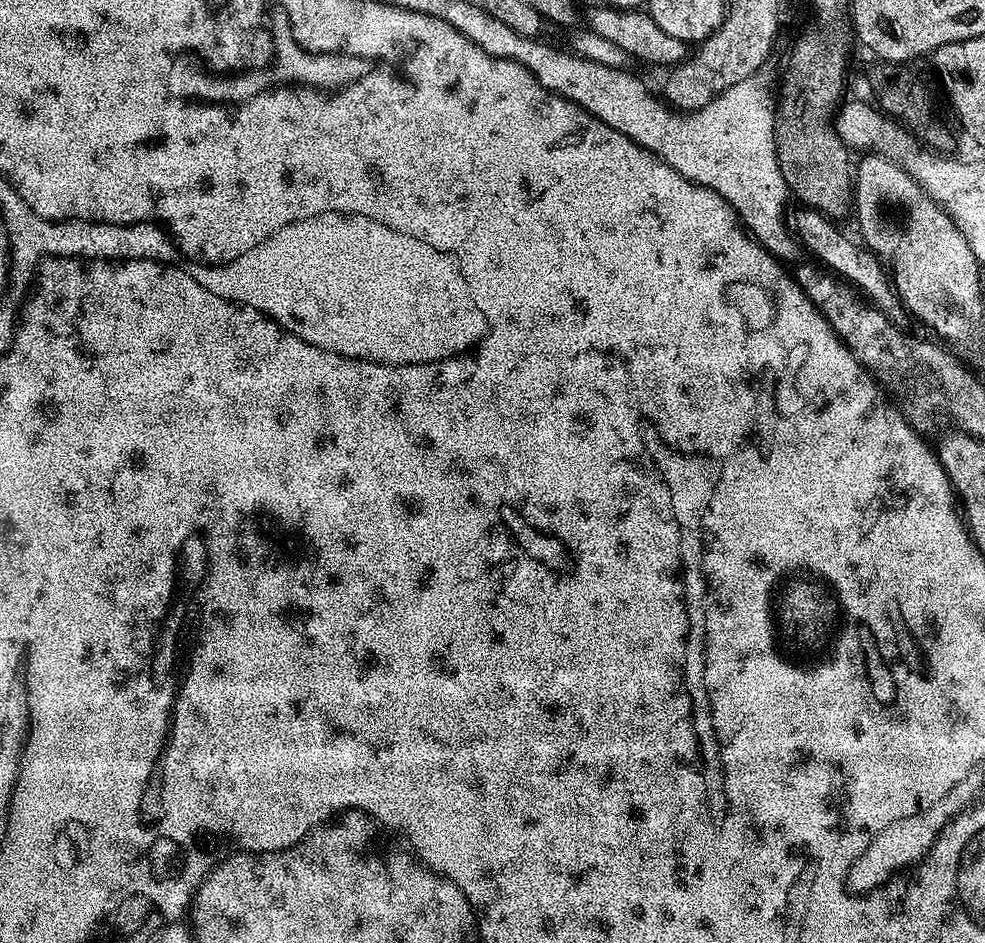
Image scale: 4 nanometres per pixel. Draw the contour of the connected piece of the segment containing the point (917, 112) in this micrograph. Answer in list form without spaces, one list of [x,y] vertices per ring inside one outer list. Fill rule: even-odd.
[[[871,61],[864,76],[870,87],[875,88],[878,98],[877,105],[885,115],[898,121],[903,127],[906,127],[916,138],[925,142],[935,151],[944,154],[955,153],[956,138],[951,130],[936,123],[936,114],[934,112],[934,98],[931,90],[920,82],[919,74],[910,64],[890,64],[888,61]]]

